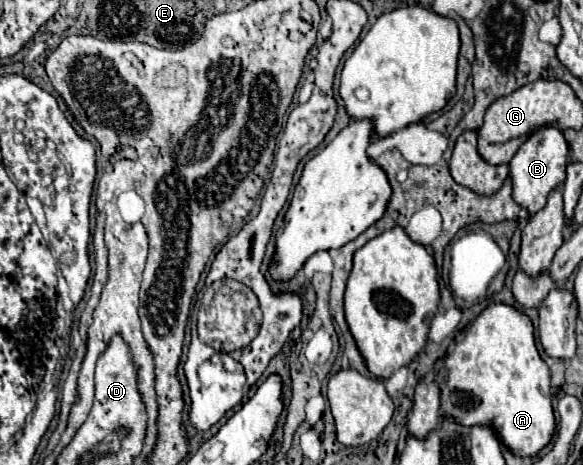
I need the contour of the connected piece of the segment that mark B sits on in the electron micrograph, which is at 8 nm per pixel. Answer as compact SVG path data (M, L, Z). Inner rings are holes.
M545 126L533 132L527 142L517 150L513 160L509 162L509 176L513 182L513 200L529 212L529 216L535 216L535 212L543 210L547 204L547 196L563 186L565 180L565 166L567 166L567 142L563 138L563 132L555 126Z

